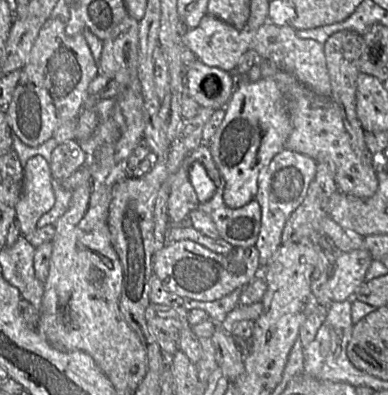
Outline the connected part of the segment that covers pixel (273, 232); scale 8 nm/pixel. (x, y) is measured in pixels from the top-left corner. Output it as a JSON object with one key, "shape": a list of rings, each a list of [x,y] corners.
{"shape":[[[284,148],[259,173],[255,196],[261,206],[261,228],[255,247],[260,253],[260,264],[266,266],[282,244],[282,232],[291,214],[304,201],[308,188],[315,178],[317,162],[305,154]]]}

